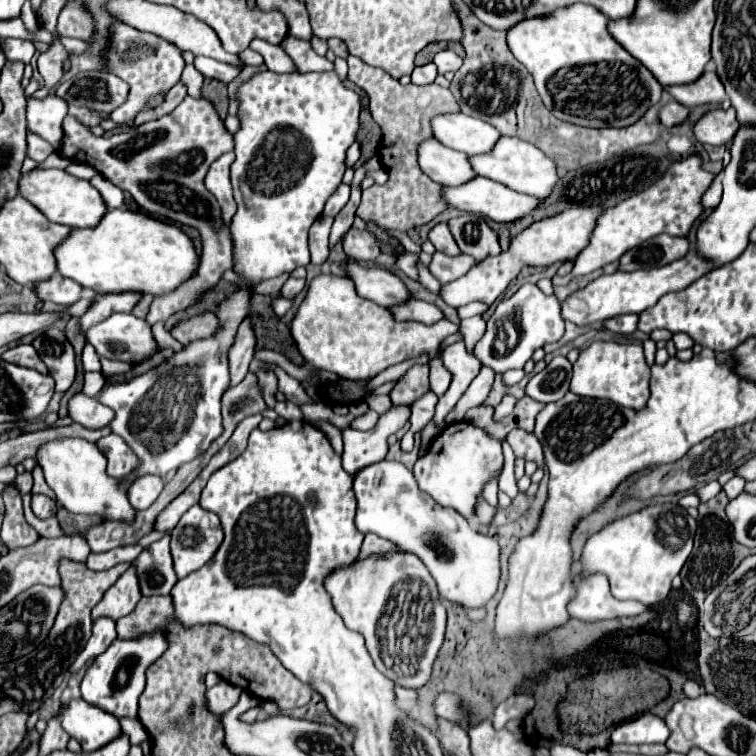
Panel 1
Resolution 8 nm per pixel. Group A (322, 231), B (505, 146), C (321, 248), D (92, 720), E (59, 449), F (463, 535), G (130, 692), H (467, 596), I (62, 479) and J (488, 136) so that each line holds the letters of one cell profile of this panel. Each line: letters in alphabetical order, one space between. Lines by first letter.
A C
B
D
E I
F H
G
J

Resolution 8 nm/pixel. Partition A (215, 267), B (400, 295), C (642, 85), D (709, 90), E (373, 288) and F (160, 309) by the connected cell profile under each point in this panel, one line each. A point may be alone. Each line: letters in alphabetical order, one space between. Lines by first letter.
A F
B E
C
D

